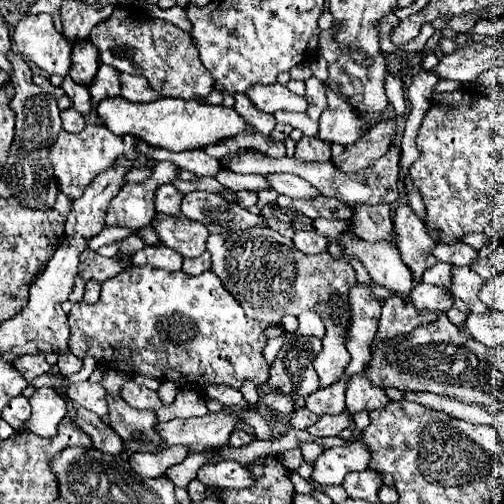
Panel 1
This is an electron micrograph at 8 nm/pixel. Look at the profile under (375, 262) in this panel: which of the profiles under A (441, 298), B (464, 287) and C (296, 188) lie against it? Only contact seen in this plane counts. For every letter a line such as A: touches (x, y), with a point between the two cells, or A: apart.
A: touches (411, 291)
B: apart
C: apart

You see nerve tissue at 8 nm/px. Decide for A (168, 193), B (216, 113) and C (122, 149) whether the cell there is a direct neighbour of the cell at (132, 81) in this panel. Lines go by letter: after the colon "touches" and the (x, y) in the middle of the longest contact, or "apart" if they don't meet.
A: apart
B: touches (138, 102)
C: apart

